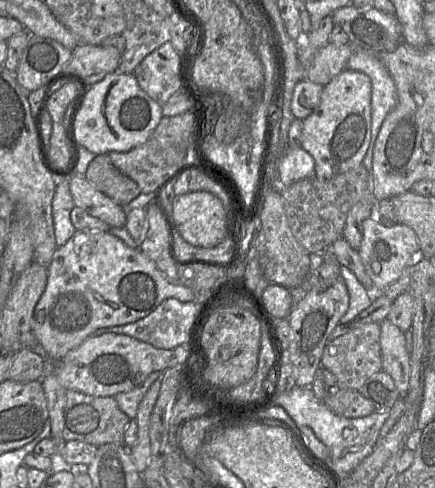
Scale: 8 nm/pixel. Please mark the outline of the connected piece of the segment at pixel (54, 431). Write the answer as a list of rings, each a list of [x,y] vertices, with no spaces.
[[[89,229],[76,230],[64,245],[56,249],[47,266],[46,288],[35,306],[31,319],[31,330],[43,348],[42,356],[45,357],[45,373],[41,378],[41,383],[47,399],[51,438],[57,444],[57,453],[54,455],[56,463],[58,452],[66,443],[61,435],[64,427],[67,390],[59,383],[55,375],[55,364],[68,352],[80,346],[97,329],[133,323],[150,314],[168,298],[191,302],[195,301],[195,294],[192,289],[178,281],[168,280],[139,248],[128,247],[121,239],[108,232]]]

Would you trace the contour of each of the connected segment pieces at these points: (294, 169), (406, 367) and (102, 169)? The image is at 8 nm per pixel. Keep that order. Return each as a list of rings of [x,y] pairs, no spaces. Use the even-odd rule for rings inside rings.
[[[288,138],[288,149],[284,153],[278,164],[278,177],[279,181],[284,186],[289,186],[290,184],[306,178],[306,177],[316,177],[314,173],[315,161],[310,153],[308,153],[302,147],[289,146]]]
[[[387,318],[379,322],[379,326],[382,370],[393,378],[400,396],[404,396],[409,389],[411,373],[405,332]]]
[[[107,154],[96,155],[88,164],[85,178],[98,190],[119,205],[126,205],[136,198],[141,190],[137,183],[121,173]]]

